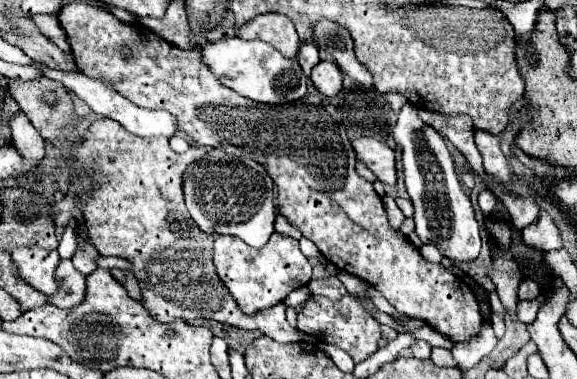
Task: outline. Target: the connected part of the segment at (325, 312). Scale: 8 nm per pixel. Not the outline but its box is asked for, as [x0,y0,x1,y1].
[297,295,381,363]

